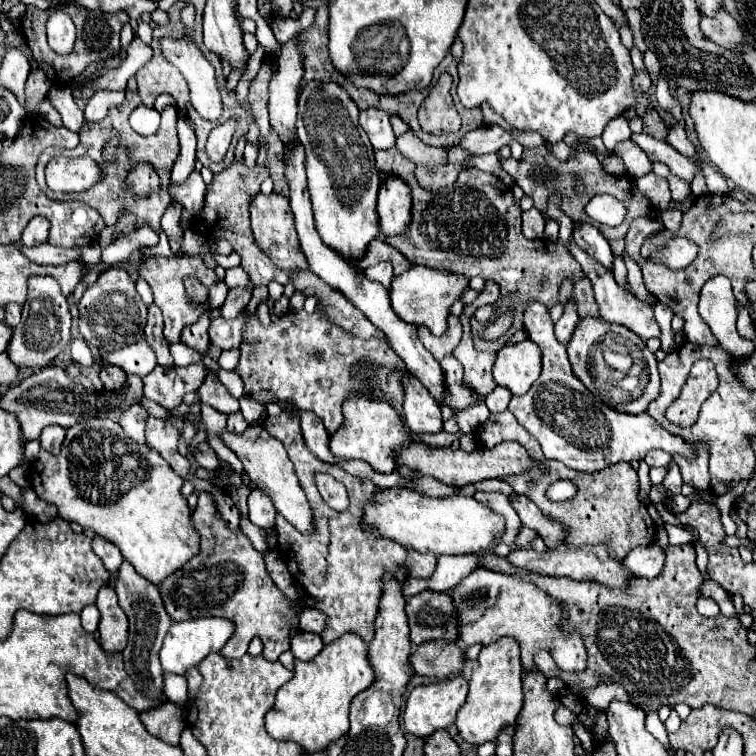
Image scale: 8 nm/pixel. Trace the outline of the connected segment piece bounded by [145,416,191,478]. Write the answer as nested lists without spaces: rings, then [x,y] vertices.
[[[149,416],[145,434],[147,434],[149,448],[155,448],[169,462],[169,466],[175,470],[175,474],[179,474],[181,478],[185,478],[187,474],[191,474],[189,458],[181,456],[179,450],[177,450],[181,432],[171,422]]]

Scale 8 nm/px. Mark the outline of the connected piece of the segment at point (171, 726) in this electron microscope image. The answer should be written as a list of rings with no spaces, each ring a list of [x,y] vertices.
[[[170,701],[164,702],[158,708],[143,711],[139,716],[153,736],[171,744],[179,742],[179,734],[187,724],[187,720],[183,720],[183,708]]]

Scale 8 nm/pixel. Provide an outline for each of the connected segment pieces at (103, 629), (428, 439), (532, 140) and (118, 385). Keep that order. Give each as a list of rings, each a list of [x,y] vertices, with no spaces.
[[[109,584],[101,588],[95,604],[101,612],[101,622],[99,622],[101,648],[107,654],[117,654],[127,644],[127,616],[121,610],[117,594]]]
[[[445,430],[439,434],[425,434],[425,436],[415,436],[415,440],[423,440],[425,444],[435,444],[435,446],[449,446],[453,442],[453,434],[447,434]]]
[[[513,130],[513,138],[515,138],[517,142],[521,142],[523,146],[527,146],[527,148],[541,146],[541,144],[545,142],[543,136],[537,136],[537,132],[515,132],[515,130]]]
[[[103,366],[99,376],[101,376],[105,390],[111,390],[111,392],[121,390],[125,386],[125,380],[127,380],[127,374],[121,368],[115,368],[115,366]]]

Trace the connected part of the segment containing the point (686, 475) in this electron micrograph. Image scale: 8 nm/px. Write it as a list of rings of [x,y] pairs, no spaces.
[[[693,444],[697,448],[697,458],[693,462],[687,462],[685,458],[681,456],[675,456],[675,464],[681,468],[681,476],[683,476],[683,482],[689,484],[689,486],[695,486],[697,490],[703,490],[703,492],[709,492],[711,488],[711,476],[709,476],[709,470],[707,470],[707,452],[703,446],[699,444]]]

